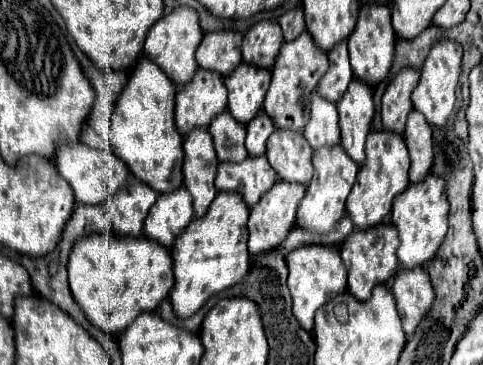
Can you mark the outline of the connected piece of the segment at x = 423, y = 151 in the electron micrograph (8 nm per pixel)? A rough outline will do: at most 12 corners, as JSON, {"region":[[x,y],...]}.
{"region":[[418,110],[406,120],[410,182],[432,166],[432,126]]}

